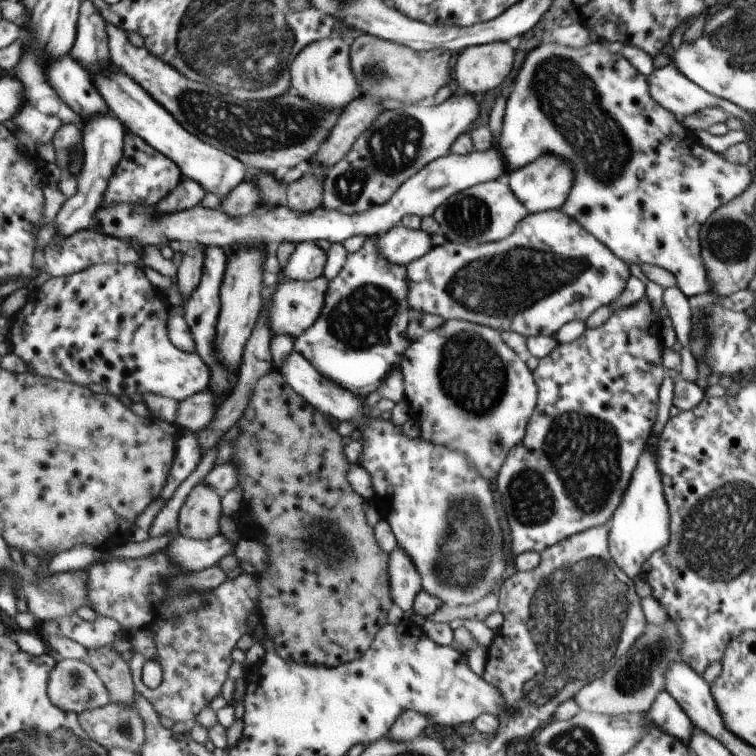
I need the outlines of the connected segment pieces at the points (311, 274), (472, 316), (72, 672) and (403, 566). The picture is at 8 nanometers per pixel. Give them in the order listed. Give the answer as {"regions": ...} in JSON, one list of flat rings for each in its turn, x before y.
{"regions":[[[306,241,298,245,286,274,293,281,313,281,325,275,328,261,329,252,318,246,316,241]],[[561,209,529,213,518,222,514,232,502,240,478,246,450,241,436,245,430,253,410,262,406,268,412,313,418,310,444,319,478,322,497,331,513,332,526,338,551,337,572,320,585,321,598,308,614,302,624,292,624,286,631,277,628,263]],[[59,661,51,678,51,698,66,711,83,713,113,702,108,684,90,662]],[[397,546,391,552,388,578,391,579,393,599,398,608,411,613,416,595,421,591,422,578,406,550]]]}

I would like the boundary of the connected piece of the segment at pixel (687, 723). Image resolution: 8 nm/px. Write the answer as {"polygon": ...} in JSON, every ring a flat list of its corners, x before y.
{"polygon":[[667,690,660,694,646,714,660,730,679,738,680,742,690,742,692,721]]}

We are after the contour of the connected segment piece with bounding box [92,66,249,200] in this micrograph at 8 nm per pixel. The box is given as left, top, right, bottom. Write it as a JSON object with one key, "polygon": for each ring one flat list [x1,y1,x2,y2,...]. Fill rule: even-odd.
{"polygon":[[116,66,112,67,110,74,92,74,92,76,102,96,105,96,106,102,110,104,112,113,120,117,128,130,147,139,152,146,156,147,156,150,160,150,162,154,167,154,168,158,175,160,176,164,182,167,185,176,200,182,208,193,212,192,223,200,232,191,238,189,243,182,246,182,249,166,246,166,243,160,192,134,171,111,160,104,153,94,150,94,127,71]]}

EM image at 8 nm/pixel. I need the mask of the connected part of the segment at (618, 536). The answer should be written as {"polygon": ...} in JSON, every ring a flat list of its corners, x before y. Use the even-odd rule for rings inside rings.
{"polygon":[[656,446,643,450,640,466,636,466,636,474,632,474,631,482,627,486,622,504,616,510,611,520,611,553,616,566,626,574,636,578,642,566,656,550,666,546,669,542,669,508,664,491,663,479,659,468,659,451]]}

